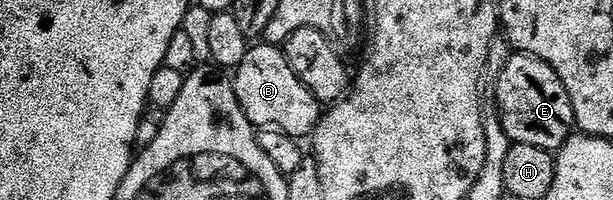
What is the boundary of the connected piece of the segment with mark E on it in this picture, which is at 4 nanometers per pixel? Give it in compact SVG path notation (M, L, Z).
M513 54L506 65L502 78L502 103L504 107L508 106L506 119L511 130L516 135L520 134L517 135L519 142L538 145L538 149L553 153L559 151L576 127L574 106L570 93L566 93L566 85L562 85L558 73L554 73L546 61L535 59L532 55Z

